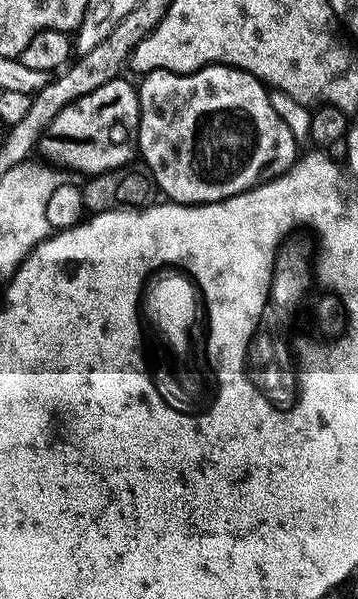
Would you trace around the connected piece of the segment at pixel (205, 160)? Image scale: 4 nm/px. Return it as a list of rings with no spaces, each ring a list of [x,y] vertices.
[[[205,66],[201,70],[196,70],[194,74],[176,74],[175,72],[167,72],[166,70],[156,70],[150,74],[144,75],[140,79],[139,89],[137,92],[139,100],[139,124],[137,125],[137,149],[139,151],[140,161],[143,163],[144,169],[151,175],[156,189],[166,194],[168,201],[173,204],[182,206],[203,206],[207,202],[222,202],[236,194],[242,194],[245,190],[251,190],[254,186],[262,181],[265,169],[269,169],[270,175],[276,176],[285,173],[299,157],[299,140],[295,136],[291,136],[291,128],[287,128],[287,124],[283,124],[283,120],[279,120],[279,116],[275,113],[275,108],[271,108],[271,100],[269,99],[269,90],[265,83],[260,82],[255,76],[251,76],[245,70],[236,70],[233,66]]]

